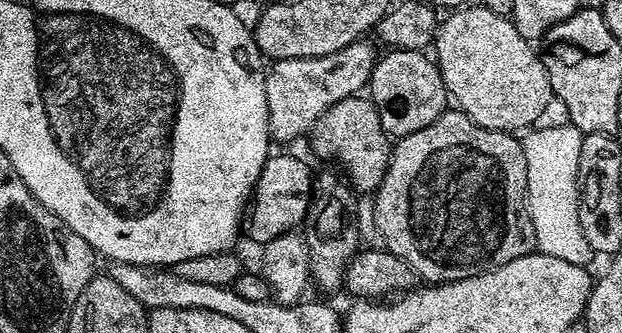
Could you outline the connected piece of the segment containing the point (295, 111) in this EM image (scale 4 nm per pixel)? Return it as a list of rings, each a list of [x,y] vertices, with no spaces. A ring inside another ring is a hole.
[[[360,39],[333,51],[333,55],[272,60],[265,73],[265,103],[269,111],[269,131],[276,142],[291,141],[308,132],[316,119],[333,103],[362,94],[368,88],[377,60],[376,46]]]

